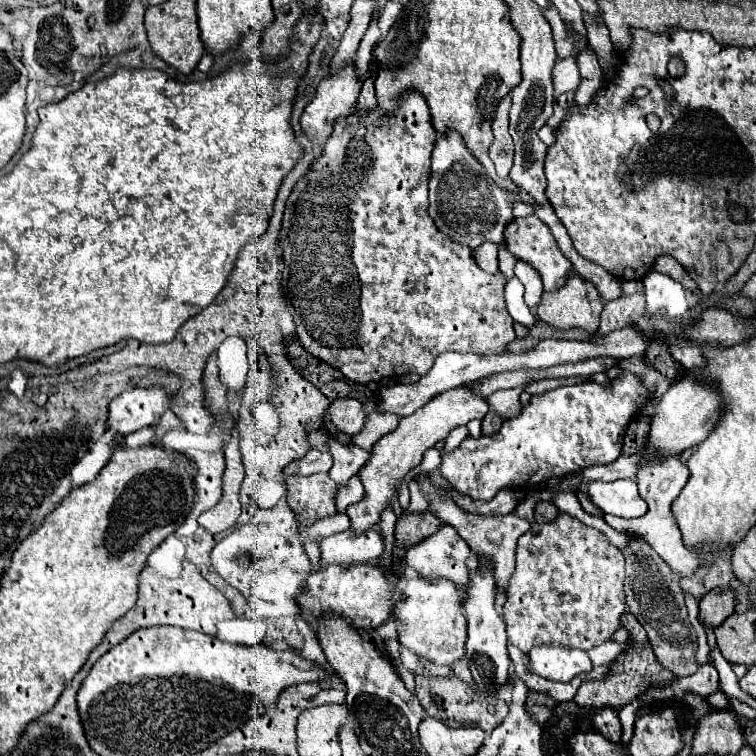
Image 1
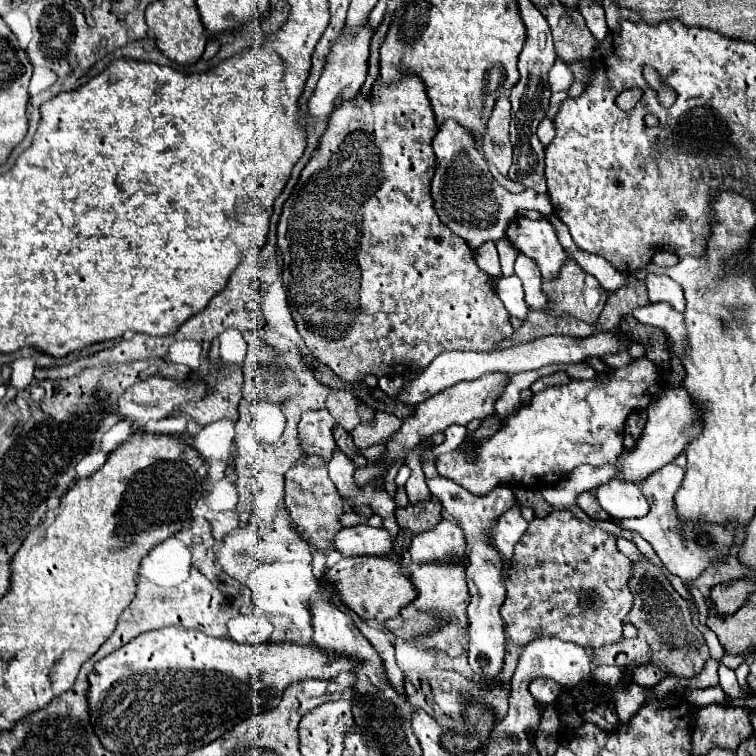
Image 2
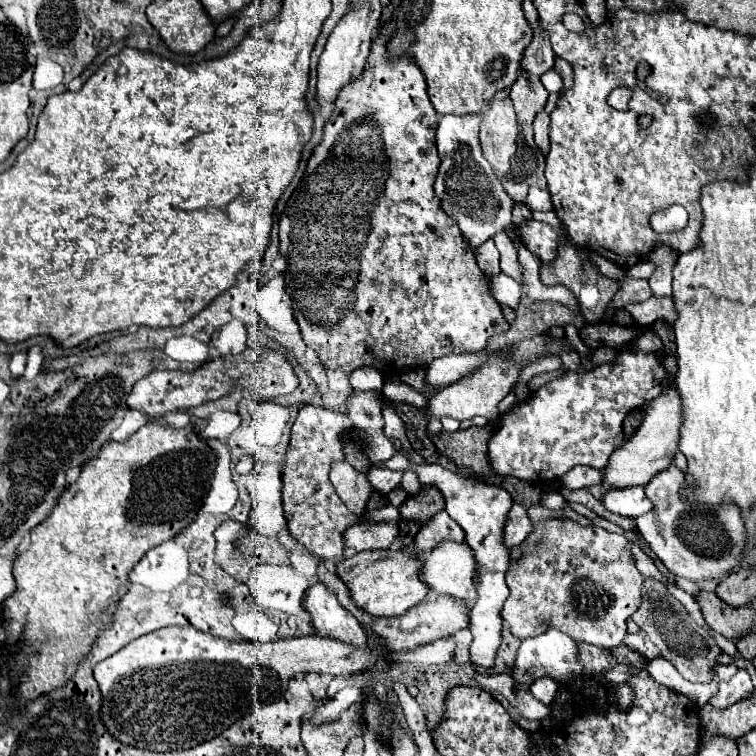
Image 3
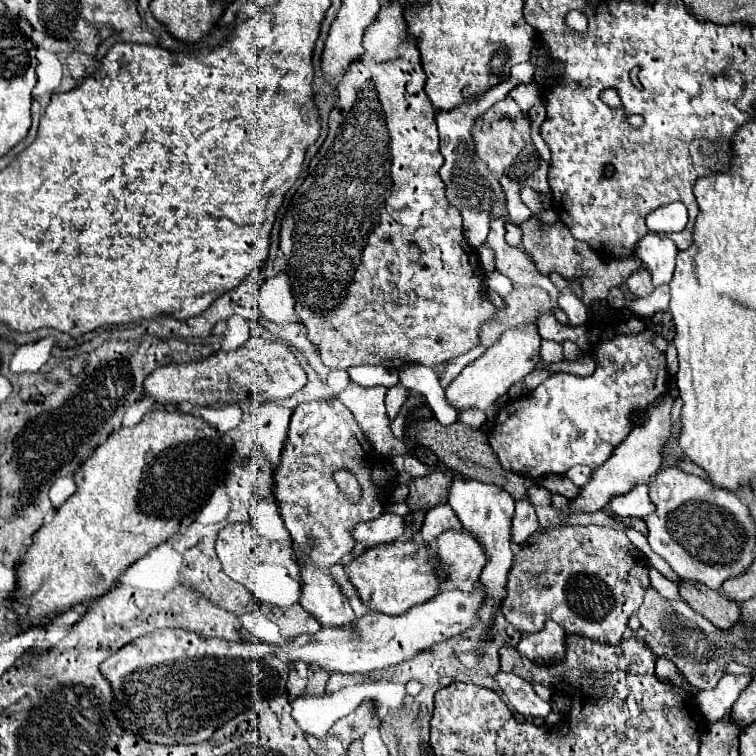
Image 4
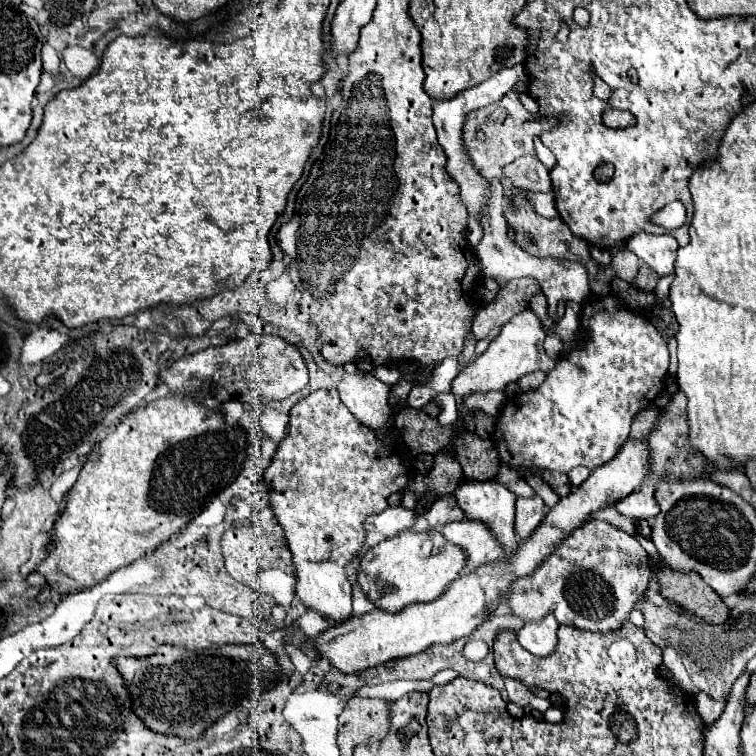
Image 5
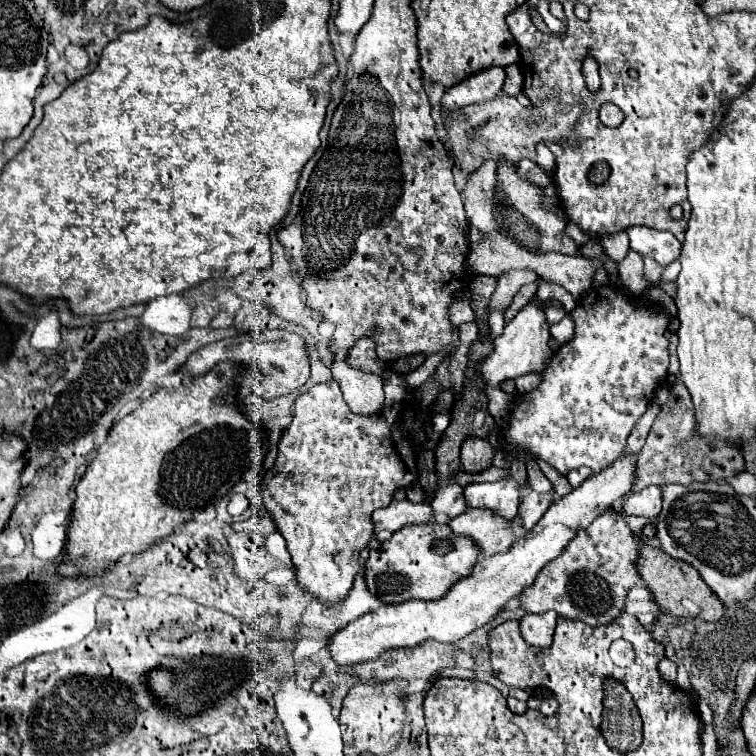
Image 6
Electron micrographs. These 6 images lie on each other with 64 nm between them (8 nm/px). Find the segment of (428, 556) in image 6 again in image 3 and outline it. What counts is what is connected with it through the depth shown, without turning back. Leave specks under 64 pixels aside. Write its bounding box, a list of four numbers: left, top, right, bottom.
[336,552,428,618]

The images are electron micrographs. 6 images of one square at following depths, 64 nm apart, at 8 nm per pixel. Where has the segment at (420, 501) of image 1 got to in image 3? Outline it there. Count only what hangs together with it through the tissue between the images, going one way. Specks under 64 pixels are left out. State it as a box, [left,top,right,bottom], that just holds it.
[402,470,422,496]

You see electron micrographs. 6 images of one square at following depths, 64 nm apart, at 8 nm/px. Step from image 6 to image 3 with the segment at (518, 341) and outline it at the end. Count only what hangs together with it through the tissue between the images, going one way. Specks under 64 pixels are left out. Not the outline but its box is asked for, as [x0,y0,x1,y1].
[424,356,522,422]

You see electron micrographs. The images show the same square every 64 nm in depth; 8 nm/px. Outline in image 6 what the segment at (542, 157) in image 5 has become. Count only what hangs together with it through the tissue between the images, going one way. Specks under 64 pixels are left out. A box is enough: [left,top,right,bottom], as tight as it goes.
[536,144,556,172]

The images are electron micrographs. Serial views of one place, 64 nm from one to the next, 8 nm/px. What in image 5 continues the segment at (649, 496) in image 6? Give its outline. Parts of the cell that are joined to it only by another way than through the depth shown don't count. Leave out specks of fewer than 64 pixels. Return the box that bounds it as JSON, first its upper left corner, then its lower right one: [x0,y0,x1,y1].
[614,482,660,518]

